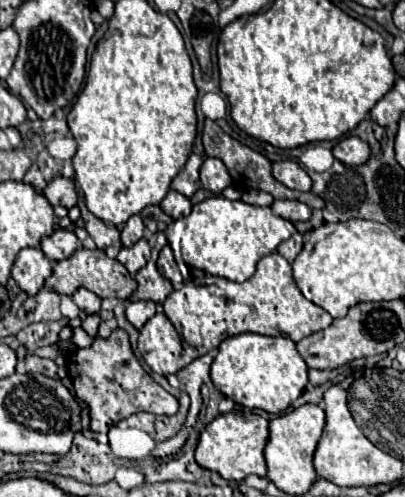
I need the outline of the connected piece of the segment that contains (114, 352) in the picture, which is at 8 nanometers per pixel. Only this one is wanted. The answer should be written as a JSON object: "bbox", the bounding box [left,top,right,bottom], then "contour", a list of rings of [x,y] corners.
{"bbox":[66,328,178,432],"contour":[[[120,328],[108,338],[94,338],[92,346],[76,348],[66,354],[68,374],[74,384],[76,398],[88,406],[92,432],[108,432],[116,422],[136,412],[152,412],[172,416],[178,412],[178,400],[168,394],[136,360],[128,334]]]}

